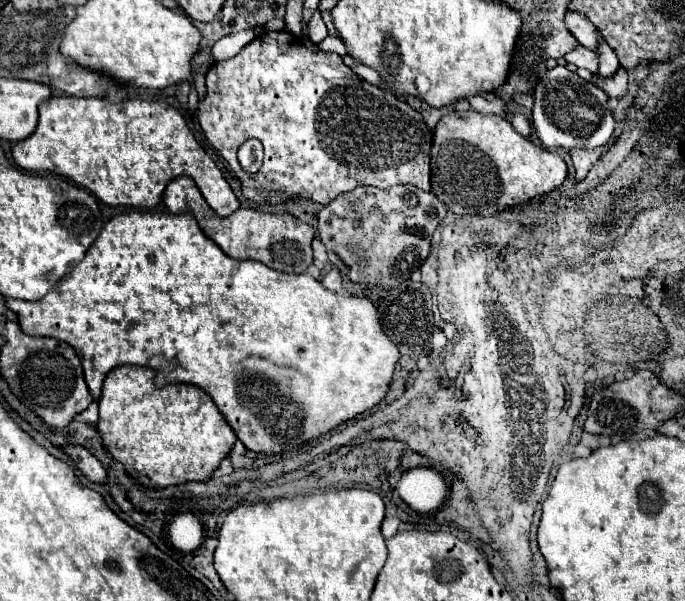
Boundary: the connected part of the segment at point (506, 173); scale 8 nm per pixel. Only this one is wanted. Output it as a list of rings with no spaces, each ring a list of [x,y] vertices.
[[[466,110],[460,114],[452,112],[436,124],[430,158],[432,194],[436,194],[438,200],[458,216],[492,216],[494,212],[524,204],[534,196],[548,194],[562,186],[566,180],[566,162],[556,152],[532,144],[510,126],[508,118],[496,114],[480,114],[476,110]]]

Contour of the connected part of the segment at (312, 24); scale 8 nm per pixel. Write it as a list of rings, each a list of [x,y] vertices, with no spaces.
[[[318,10],[312,14],[312,18],[310,18],[310,22],[308,22],[308,36],[310,36],[310,40],[312,40],[314,44],[320,44],[320,42],[328,36],[326,26],[324,26],[324,20],[322,20],[322,16],[320,16]]]

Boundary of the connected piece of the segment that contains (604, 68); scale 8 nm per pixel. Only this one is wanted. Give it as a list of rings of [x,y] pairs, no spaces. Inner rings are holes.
[[[600,42],[598,58],[600,58],[600,70],[598,70],[598,74],[600,74],[602,78],[610,78],[610,76],[614,76],[616,70],[620,68],[616,54],[612,52],[612,48],[610,48],[606,42]]]

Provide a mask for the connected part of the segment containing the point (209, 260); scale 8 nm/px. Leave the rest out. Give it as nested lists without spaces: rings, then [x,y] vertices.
[[[130,210],[126,214],[118,214],[108,220],[108,224],[102,228],[100,236],[96,242],[90,246],[86,256],[82,258],[80,264],[76,264],[44,298],[36,302],[26,302],[18,298],[6,298],[6,306],[18,316],[18,324],[26,334],[32,336],[50,336],[62,342],[68,342],[76,354],[82,360],[84,366],[84,376],[88,390],[94,398],[94,402],[100,396],[100,386],[106,378],[106,374],[122,364],[136,364],[136,366],[146,366],[154,370],[154,384],[166,386],[172,382],[186,382],[200,386],[218,410],[224,414],[232,430],[236,432],[238,440],[252,452],[264,452],[264,454],[274,454],[280,452],[284,446],[300,446],[308,440],[318,438],[320,434],[332,430],[334,426],[370,410],[376,406],[392,380],[394,364],[400,358],[398,348],[394,342],[384,334],[380,320],[378,320],[378,310],[368,298],[360,296],[344,296],[326,290],[318,280],[314,280],[310,274],[284,274],[278,270],[272,270],[264,266],[262,262],[256,260],[232,260],[228,258],[204,232],[198,228],[196,218],[188,212],[182,214],[166,214],[160,210]]]

